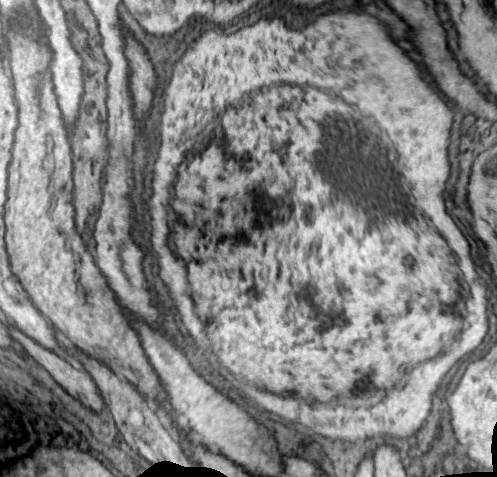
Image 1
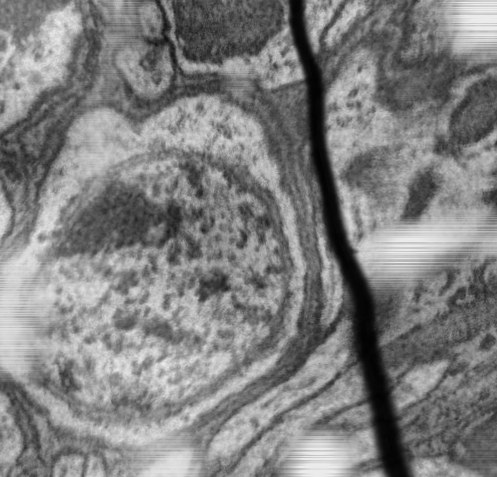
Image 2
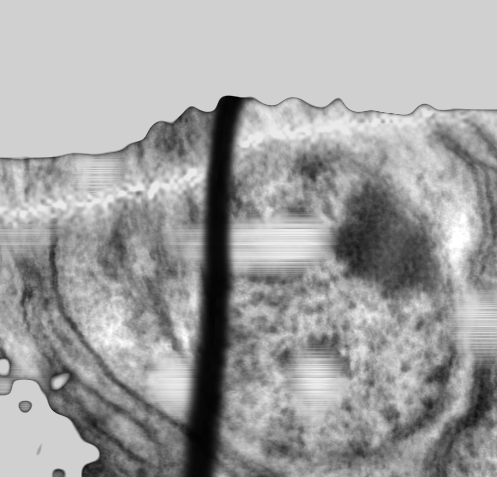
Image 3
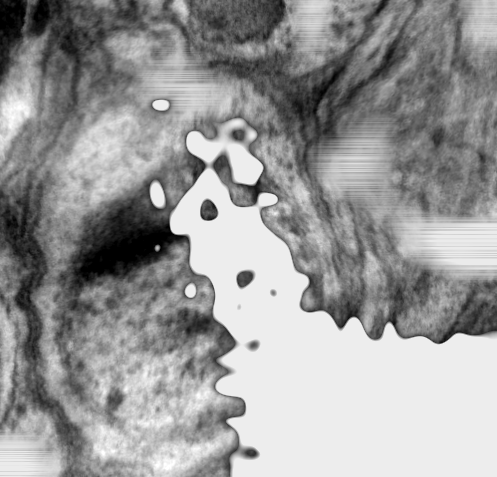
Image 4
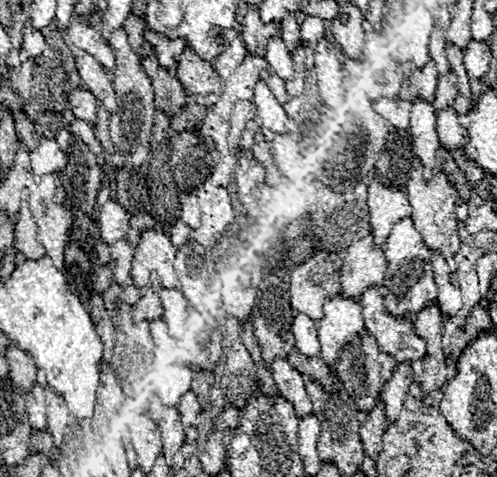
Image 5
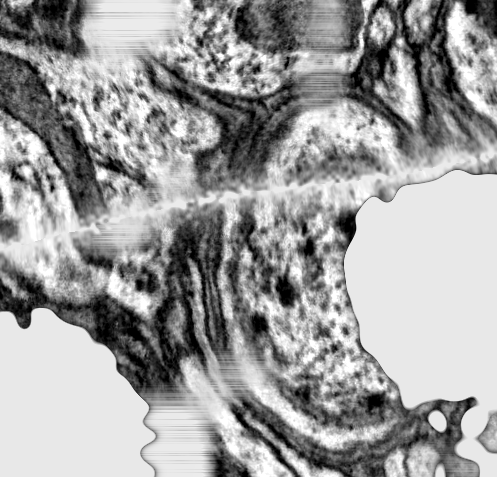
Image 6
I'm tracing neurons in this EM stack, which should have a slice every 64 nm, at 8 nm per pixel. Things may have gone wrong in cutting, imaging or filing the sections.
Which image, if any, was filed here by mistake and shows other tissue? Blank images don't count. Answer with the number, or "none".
5

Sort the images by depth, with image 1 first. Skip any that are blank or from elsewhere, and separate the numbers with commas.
1, 3, 4, 2, 6

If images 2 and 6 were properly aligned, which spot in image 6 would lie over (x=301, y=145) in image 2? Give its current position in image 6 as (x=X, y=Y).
(x=218, y=153)

